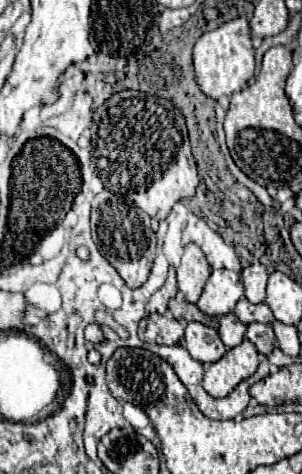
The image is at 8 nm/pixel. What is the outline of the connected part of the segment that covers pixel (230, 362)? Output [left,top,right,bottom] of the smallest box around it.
[202,341,258,397]

